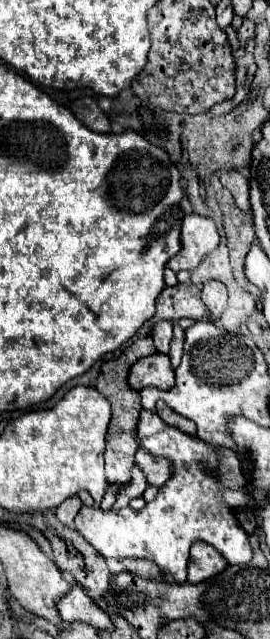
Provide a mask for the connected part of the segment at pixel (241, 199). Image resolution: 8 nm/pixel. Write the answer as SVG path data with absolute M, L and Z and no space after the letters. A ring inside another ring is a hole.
M218 172L220 174L220 180L222 184L232 192L234 200L236 200L236 206L250 214L250 198L248 198L248 190L250 190L250 184L248 184L248 178L244 178L240 172Z

